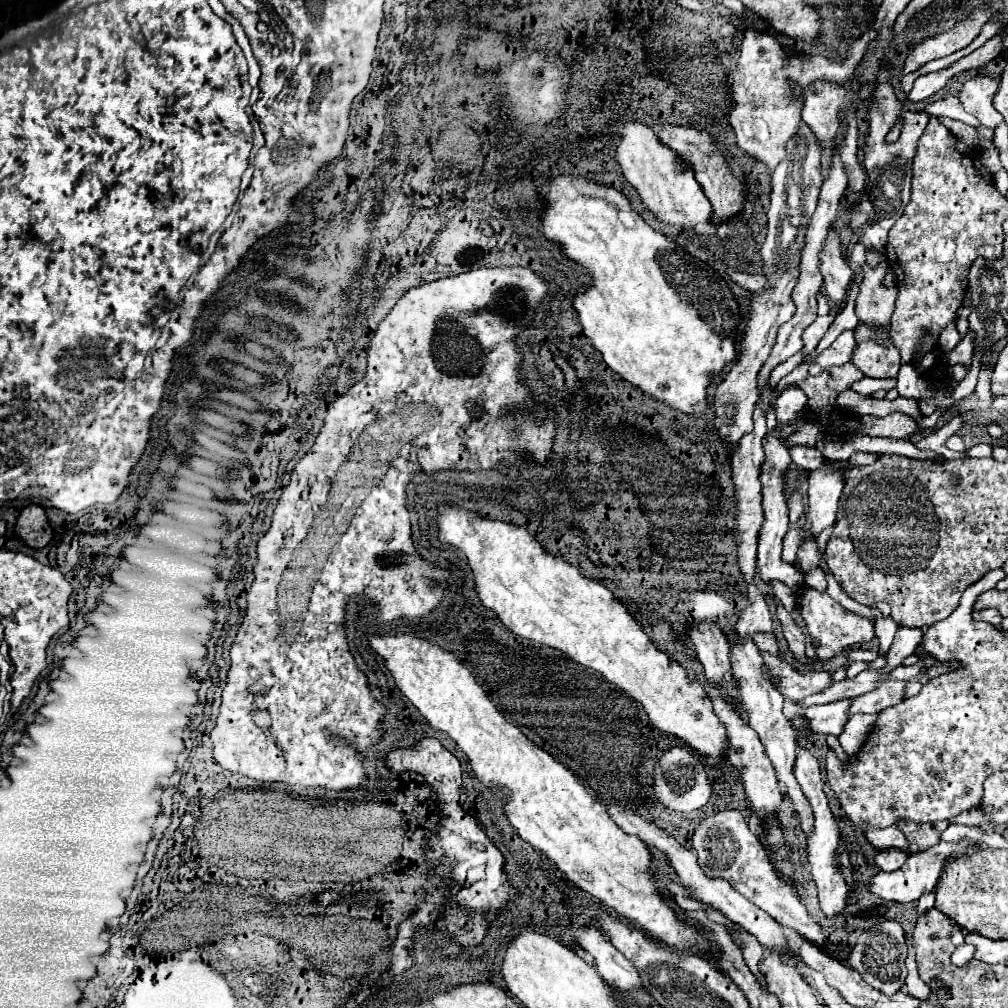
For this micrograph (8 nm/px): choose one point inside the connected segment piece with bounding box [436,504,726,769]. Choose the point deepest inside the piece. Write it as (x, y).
(538, 596)

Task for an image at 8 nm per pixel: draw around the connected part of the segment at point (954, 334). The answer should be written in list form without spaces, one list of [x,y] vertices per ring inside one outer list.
[[[954,323],[947,325],[938,339],[938,349],[941,352],[949,352],[960,342],[960,334]]]

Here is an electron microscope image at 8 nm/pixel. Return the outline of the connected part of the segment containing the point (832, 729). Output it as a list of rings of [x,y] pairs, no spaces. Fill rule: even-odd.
[[[838,700],[832,704],[822,704],[822,706],[810,706],[804,712],[804,718],[810,724],[812,734],[832,734],[840,736],[846,724],[848,716],[848,704],[852,700]]]

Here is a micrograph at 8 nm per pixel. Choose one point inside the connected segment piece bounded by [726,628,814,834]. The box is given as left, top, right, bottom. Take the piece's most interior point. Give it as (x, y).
(761, 702)

